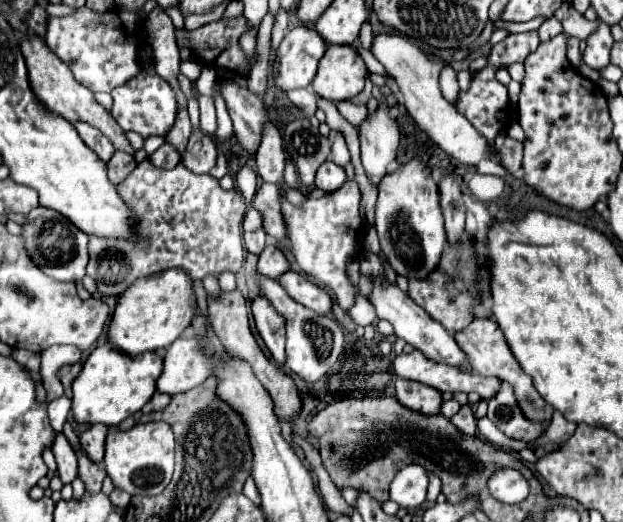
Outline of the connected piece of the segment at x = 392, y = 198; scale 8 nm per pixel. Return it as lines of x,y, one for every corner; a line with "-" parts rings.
412,159
380,181
374,225
380,237
380,247
396,273
422,279
434,271
446,245
446,233
440,213
438,185
426,165

